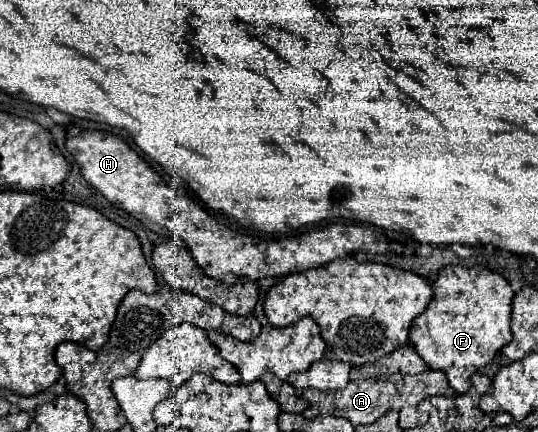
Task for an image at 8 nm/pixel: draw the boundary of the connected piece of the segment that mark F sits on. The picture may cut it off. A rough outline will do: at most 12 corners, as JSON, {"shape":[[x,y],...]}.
{"shape":[[440,269],[410,343],[462,395],[508,341],[498,273]]}

